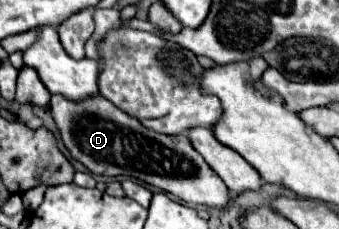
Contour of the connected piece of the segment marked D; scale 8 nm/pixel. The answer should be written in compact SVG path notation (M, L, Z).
M52 96L50 112L66 150L74 160L84 164L90 174L136 178L190 204L214 208L228 204L230 196L224 182L220 182L216 172L192 150L184 134L166 136L152 132L104 96L92 96L92 100L84 100L84 104L72 104L72 100L64 100L64 96Z

